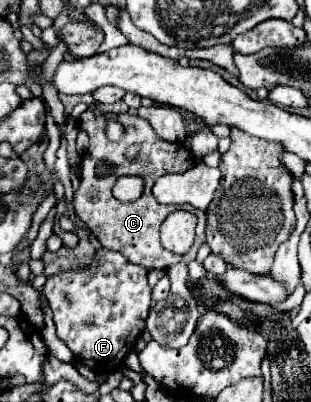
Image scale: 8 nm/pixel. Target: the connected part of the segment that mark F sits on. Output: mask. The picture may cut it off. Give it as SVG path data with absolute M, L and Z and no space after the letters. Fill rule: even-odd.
M100 247L88 267L68 269L48 277L44 295L54 311L58 337L83 364L98 373L116 371L144 333L150 307L148 271L130 263L122 253Z

